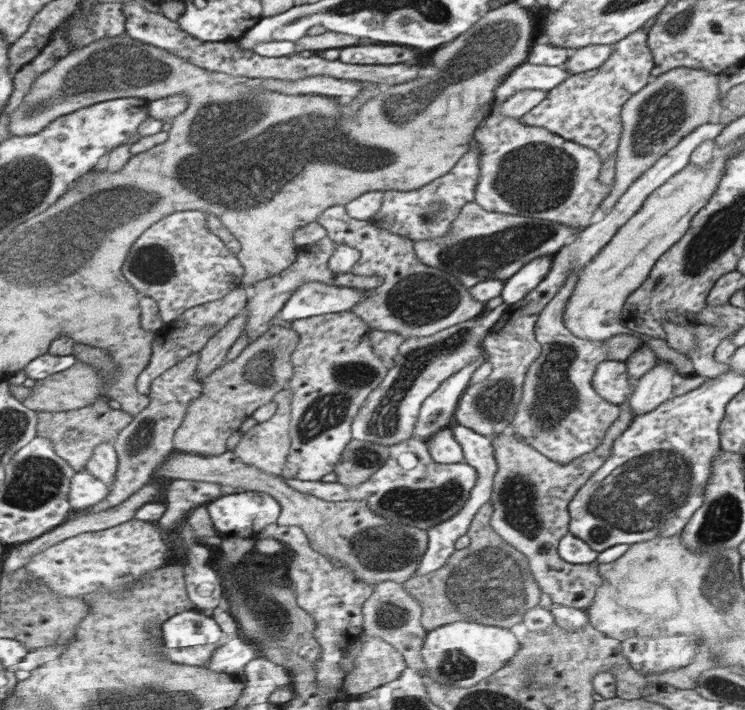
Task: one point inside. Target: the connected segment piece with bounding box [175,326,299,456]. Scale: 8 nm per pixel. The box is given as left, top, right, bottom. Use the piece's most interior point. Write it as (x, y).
(231, 393)

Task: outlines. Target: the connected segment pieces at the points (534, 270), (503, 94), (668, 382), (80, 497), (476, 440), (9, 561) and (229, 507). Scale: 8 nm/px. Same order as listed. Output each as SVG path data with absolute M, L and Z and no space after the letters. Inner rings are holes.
M553 256L535 258L533 262L527 262L527 266L523 266L523 270L519 270L519 274L509 278L509 282L505 282L503 294L501 294L503 304L513 306L519 300L523 300L529 292L533 292L537 288L537 284L551 270L551 260L553 260Z
M523 62L497 86L495 100L503 104L511 94L527 88L549 92L551 88L561 86L569 76L571 72L565 70L563 66L537 66Z
M659 364L655 366L635 382L633 394L629 398L629 412L633 416L631 422L647 412L655 412L659 404L673 398L671 390L673 390L673 382L677 382L675 372Z
M81 470L73 478L71 504L75 506L75 512L87 512L93 506L99 506L109 498L109 494L111 494L111 486L105 484L95 474L91 474L89 470Z
M457 424L457 426L451 428L451 430L453 430L453 436L455 436L455 442L459 442L459 448L463 448L465 462L469 462L469 464L477 470L479 480L477 480L477 486L471 490L471 496L469 496L469 500L467 500L467 504L463 506L461 512L457 512L451 520L441 522L441 524L437 524L437 526L433 526L433 528L427 530L427 544L425 544L425 548L421 548L421 554L415 558L415 560L417 560L415 576L431 574L431 572L439 570L439 568L449 560L449 556L455 552L453 542L459 540L461 536L465 536L465 532L467 532L473 516L477 514L477 510L479 510L481 506L485 506L485 504L489 502L489 498L491 498L491 484L493 484L493 476L495 476L495 472L497 472L497 464L495 464L495 458L493 458L491 440L489 440L487 436L483 436L483 434L473 432L471 428L461 426L461 424Z
M155 474L153 476L153 480L145 486L145 488L141 488L135 496L131 496L127 502L123 502L123 504L119 504L117 508L109 508L109 510L103 510L103 512L91 512L91 514L83 514L83 516L77 516L77 520L75 518L71 518L67 524L63 524L63 526L59 526L59 528L55 528L55 530L51 530L47 536L43 536L43 538L37 538L35 542L27 542L27 544L21 544L19 548L15 548L11 554L7 554L5 556L5 562L3 562L3 572L17 572L17 570L21 570L21 568L25 568L29 562L31 562L31 558L33 556L37 556L39 552L43 552L43 550L47 550L47 548L51 548L51 546L57 546L59 542L65 542L67 538L75 538L75 536L79 536L79 534L89 534L89 532L103 532L103 530L111 530L111 528L115 528L115 526L121 526L121 524L125 524L125 522L129 522L129 520L133 520L135 516L137 516L137 510L139 508L143 508L145 504L153 504L153 500L157 498L157 494L159 494L159 490L161 490L161 476L159 474Z
M235 492L235 494L225 494L225 496L219 496L215 500L211 500L207 504L207 512L209 512L209 518L211 518L211 524L213 528L219 532L219 536L223 534L233 534L233 536L239 536L243 540L253 540L257 542L259 540L259 534L277 522L279 514L281 514L281 504L269 496L269 494L257 494L257 492Z

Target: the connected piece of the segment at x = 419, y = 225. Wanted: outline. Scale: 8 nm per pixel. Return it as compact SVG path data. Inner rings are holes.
M473 140L471 150L453 166L449 174L443 174L443 178L435 178L429 186L421 186L419 190L411 192L387 190L381 210L373 218L369 218L369 222L375 228L381 230L385 228L387 232L409 238L413 242L445 238L451 232L451 226L457 220L465 202L475 200L473 188L477 188L477 182L479 182L479 146Z

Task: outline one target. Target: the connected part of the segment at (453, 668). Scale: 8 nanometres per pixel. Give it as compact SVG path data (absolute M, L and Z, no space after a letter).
M453 622L427 632L417 654L421 656L425 664L425 676L431 682L437 680L441 686L453 684L455 688L471 688L477 686L479 680L491 676L495 670L503 668L505 662L517 652L517 648L521 646L517 646L513 634L505 628L481 626L473 622Z

